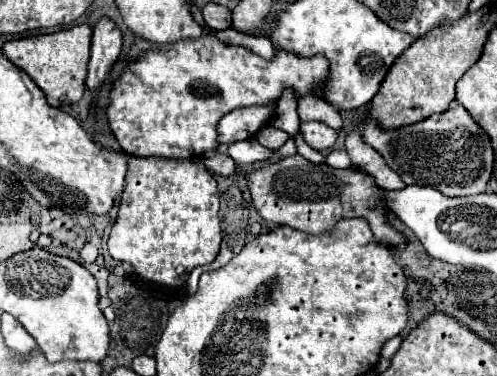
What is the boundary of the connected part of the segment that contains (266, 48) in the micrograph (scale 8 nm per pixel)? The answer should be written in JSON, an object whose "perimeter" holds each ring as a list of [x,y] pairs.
{"perimeter":[[[233,27],[231,29],[225,29],[225,31],[215,31],[215,33],[211,33],[211,35],[215,35],[215,37],[219,37],[221,41],[231,41],[231,43],[235,43],[235,45],[243,45],[243,47],[247,47],[247,49],[251,49],[251,51],[255,51],[255,53],[261,53],[261,57],[273,57],[275,55],[275,47],[271,45],[271,41],[269,39],[265,39],[265,37],[253,37],[253,35],[245,35],[245,33],[239,33],[239,31],[235,31]]]}

